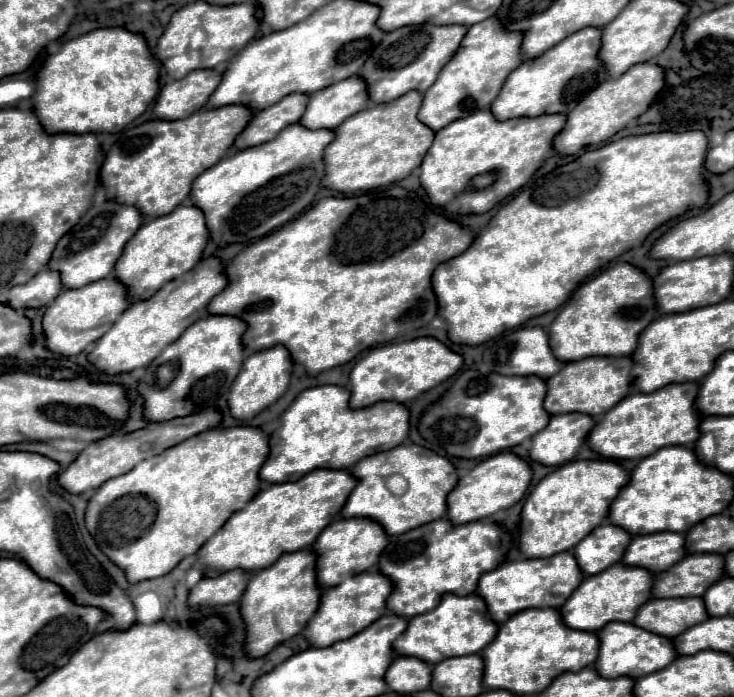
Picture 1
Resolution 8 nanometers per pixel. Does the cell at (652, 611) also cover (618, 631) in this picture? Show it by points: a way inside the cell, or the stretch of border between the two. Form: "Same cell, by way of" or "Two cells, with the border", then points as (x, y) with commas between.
Two cells, with the border (633, 623), (641, 628), (649, 629), (649, 632), (673, 639)

